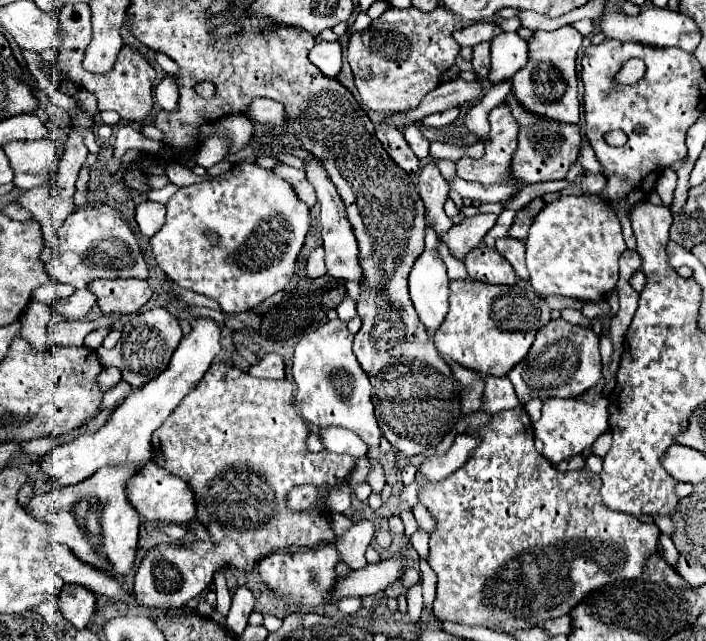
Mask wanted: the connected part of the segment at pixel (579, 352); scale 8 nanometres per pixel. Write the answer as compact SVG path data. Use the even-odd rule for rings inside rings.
M564 319L550 321L548 325L540 327L528 355L512 367L508 377L522 403L528 403L534 397L546 399L552 395L578 397L586 389L594 387L602 377L598 337L592 333L592 329L572 325Z

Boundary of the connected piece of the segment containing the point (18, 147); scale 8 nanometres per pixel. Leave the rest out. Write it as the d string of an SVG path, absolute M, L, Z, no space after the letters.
M34 139L34 141L12 141L4 145L4 153L10 161L10 167L14 171L14 185L20 189L30 191L32 187L40 187L44 181L50 179L52 171L56 171L58 163L58 147L54 145L52 139Z

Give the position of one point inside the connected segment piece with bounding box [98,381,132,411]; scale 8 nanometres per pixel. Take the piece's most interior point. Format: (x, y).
(111, 398)

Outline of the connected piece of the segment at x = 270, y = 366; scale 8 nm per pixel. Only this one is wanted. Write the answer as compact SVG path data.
M268 353L258 363L250 365L248 373L252 377L260 377L260 379L282 379L284 377L284 361L280 355Z

